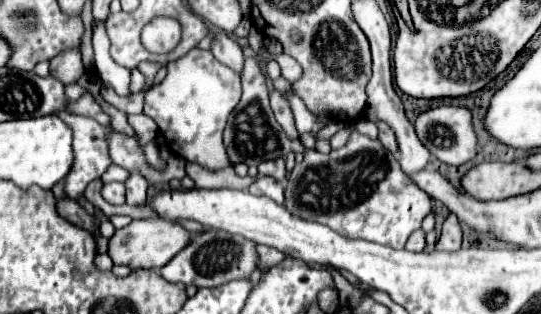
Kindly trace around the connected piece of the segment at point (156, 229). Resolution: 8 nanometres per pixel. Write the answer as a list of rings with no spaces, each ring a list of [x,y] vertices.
[[[141,219],[117,229],[109,239],[107,253],[115,265],[127,265],[131,269],[159,269],[167,265],[189,243],[189,239],[191,235],[179,223],[167,219]]]

